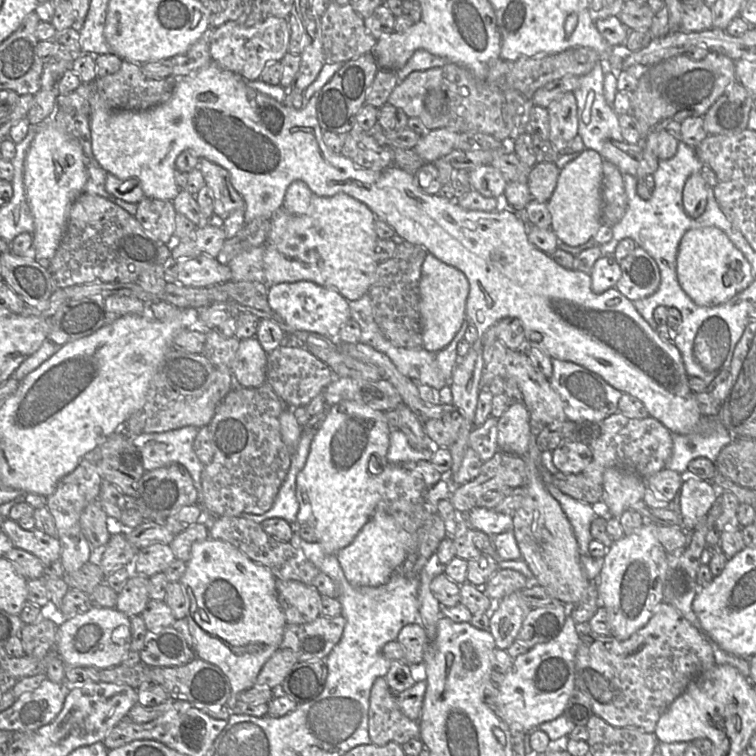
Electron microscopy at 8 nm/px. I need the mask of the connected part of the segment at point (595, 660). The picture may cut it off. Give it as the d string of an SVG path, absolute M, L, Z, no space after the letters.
M662 602L649 622L626 640L597 635L587 628L581 632L575 658L575 685L589 699L593 714L611 726L637 727L654 733L656 725L672 702L699 676L716 666L711 645L671 604Z

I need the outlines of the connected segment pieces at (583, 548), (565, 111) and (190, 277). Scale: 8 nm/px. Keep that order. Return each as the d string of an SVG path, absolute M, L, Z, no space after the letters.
M552 484L546 485L548 492L559 502L567 516L578 542L581 556L589 555L589 543L593 540L590 527L596 514L592 504L582 502L562 493Z
M566 92L548 106L549 142L562 153L578 135L577 102L574 92Z
M206 255L162 265L168 282L189 287L210 287L232 281L228 265Z

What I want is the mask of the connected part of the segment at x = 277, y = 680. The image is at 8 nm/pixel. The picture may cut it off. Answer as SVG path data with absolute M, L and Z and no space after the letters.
M279 649L264 664L255 685L278 690L292 667L298 662L296 655L289 649Z

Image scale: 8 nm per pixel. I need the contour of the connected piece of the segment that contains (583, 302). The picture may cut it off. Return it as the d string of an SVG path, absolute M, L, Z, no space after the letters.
M213 62L208 63L198 71L178 79L171 97L164 103L143 111L114 110L105 105L99 95L91 97L91 147L92 154L97 163L107 173L120 179L135 178L143 190L144 198L173 201L181 188L174 177L176 170L175 161L182 152L189 152L199 158L206 158L226 169L235 190L245 201L244 220L250 223L256 218L273 218L282 209L284 196L289 185L301 180L307 184L311 192L316 196L332 197L338 194L346 194L365 204L375 215L392 227L404 241L422 246L428 254L433 255L443 263L453 266L463 272L469 281L469 294L466 301L466 320L472 322L478 334L481 335L494 327L503 318L517 318L520 320L526 337L527 347L537 347L553 359L573 362L581 365L602 377L609 385L622 393L630 394L638 398L646 407L649 415L660 421L672 434L710 433L715 428L716 421L709 420L708 416L700 413L695 393L688 384L689 376L685 369L679 349L673 342L665 342L651 328L635 308L633 302L626 298L616 288L611 288L602 294L592 291L592 280L588 273L565 269L554 262L550 255L536 248L528 239L528 226L524 220L524 212L516 212L509 207L502 207L492 212L472 211L461 208L457 201L446 199L439 194L427 194L415 184L414 174L408 173L398 167L392 166L382 170L372 170L355 164L352 160L342 155L331 152L322 140L322 132L316 113L317 95L310 97L307 104L301 109L289 108L281 102L251 88L247 81L237 74L220 68Z

